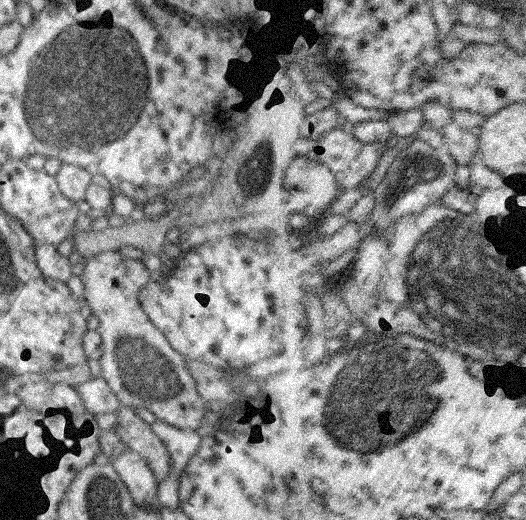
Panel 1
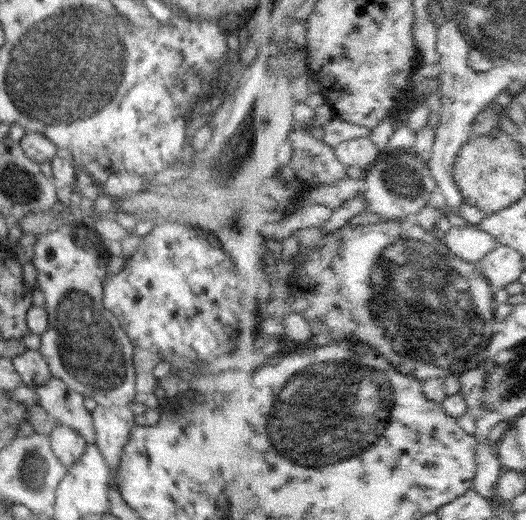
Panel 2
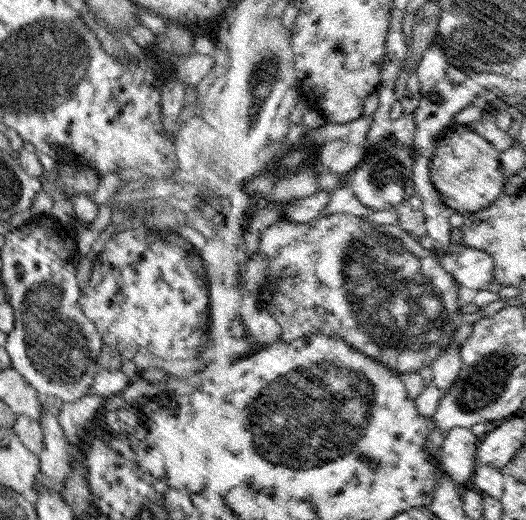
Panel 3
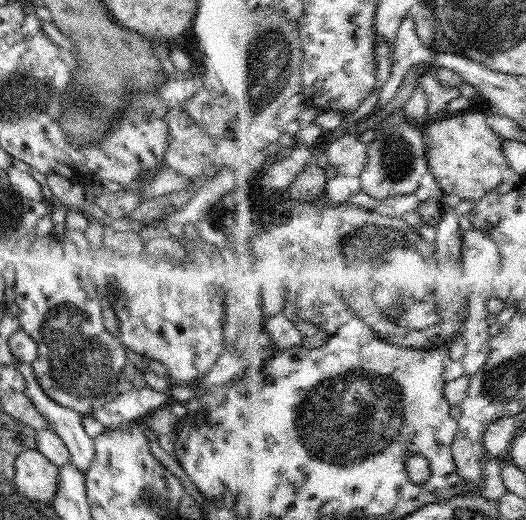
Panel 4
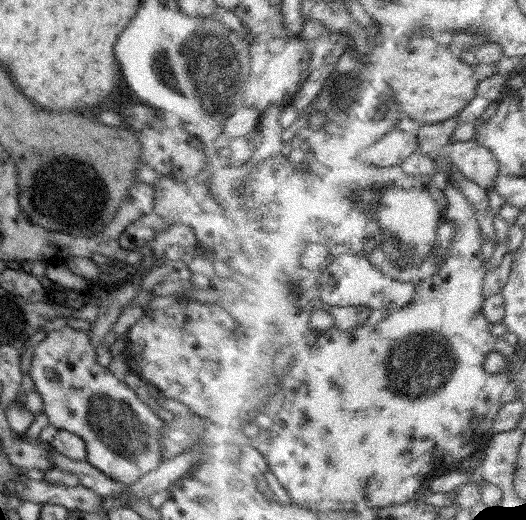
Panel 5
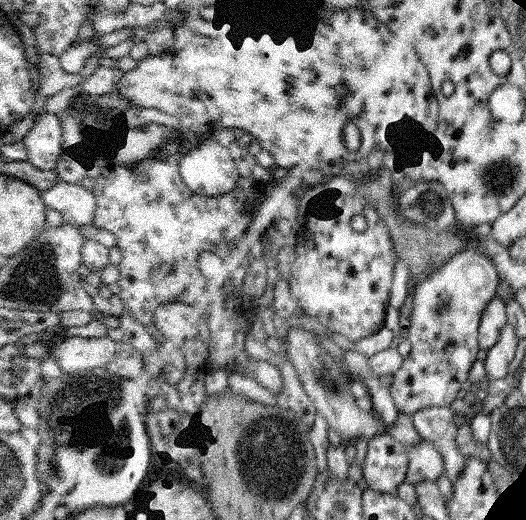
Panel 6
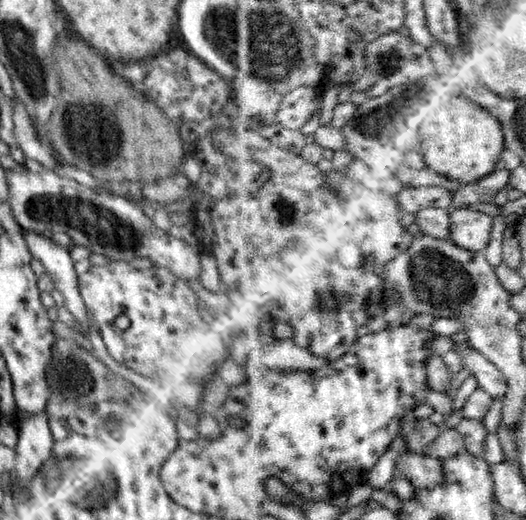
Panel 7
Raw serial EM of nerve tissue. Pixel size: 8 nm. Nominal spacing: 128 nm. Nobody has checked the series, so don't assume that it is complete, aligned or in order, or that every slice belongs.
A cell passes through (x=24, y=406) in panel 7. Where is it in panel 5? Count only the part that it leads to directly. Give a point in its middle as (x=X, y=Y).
(x=122, y=436)

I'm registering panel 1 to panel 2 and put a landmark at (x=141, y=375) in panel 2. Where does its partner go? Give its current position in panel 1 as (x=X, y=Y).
(x=192, y=389)

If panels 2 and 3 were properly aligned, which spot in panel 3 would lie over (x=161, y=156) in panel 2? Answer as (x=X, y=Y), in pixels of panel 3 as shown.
(x=141, y=154)

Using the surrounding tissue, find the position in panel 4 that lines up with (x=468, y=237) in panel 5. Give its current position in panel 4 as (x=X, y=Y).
(x=452, y=312)

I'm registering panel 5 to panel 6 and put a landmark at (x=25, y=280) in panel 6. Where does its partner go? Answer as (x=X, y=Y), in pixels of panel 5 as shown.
(x=353, y=84)

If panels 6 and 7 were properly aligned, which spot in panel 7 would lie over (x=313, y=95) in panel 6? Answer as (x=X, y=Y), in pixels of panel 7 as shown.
(x=289, y=428)

